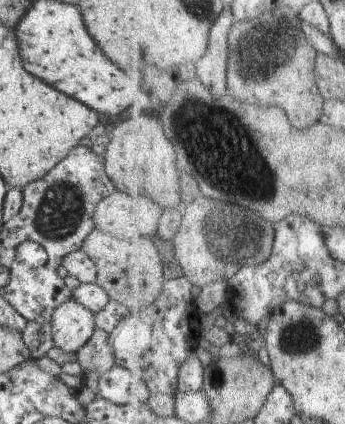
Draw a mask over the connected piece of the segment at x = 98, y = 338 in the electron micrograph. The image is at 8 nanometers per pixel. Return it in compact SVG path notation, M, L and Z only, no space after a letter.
M96 328L89 341L76 354L82 370L103 374L115 365L113 348L109 343L110 334Z

